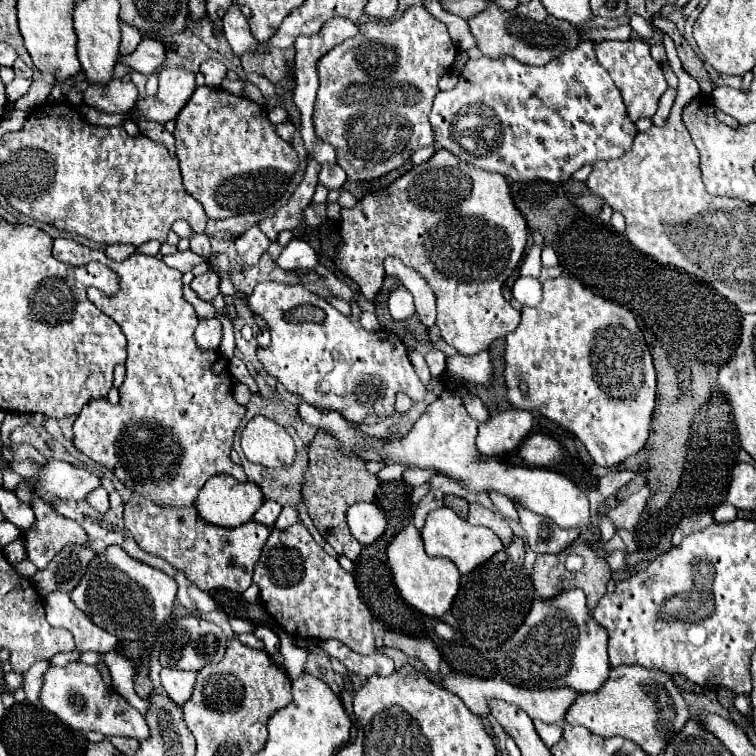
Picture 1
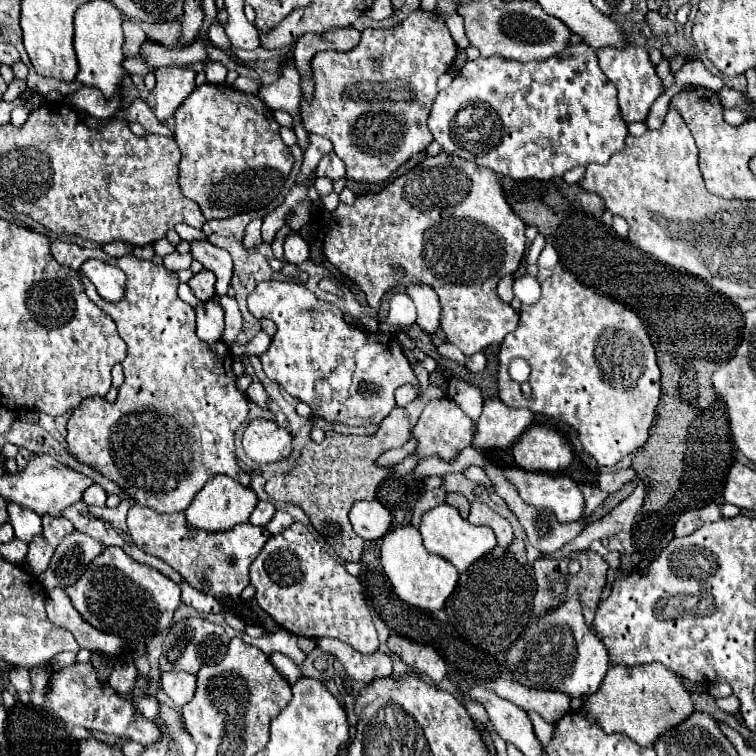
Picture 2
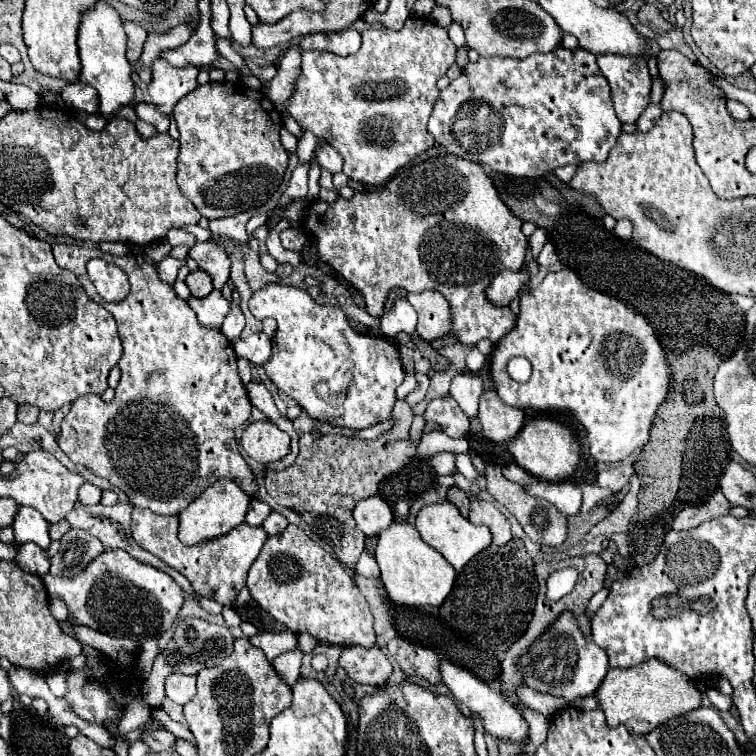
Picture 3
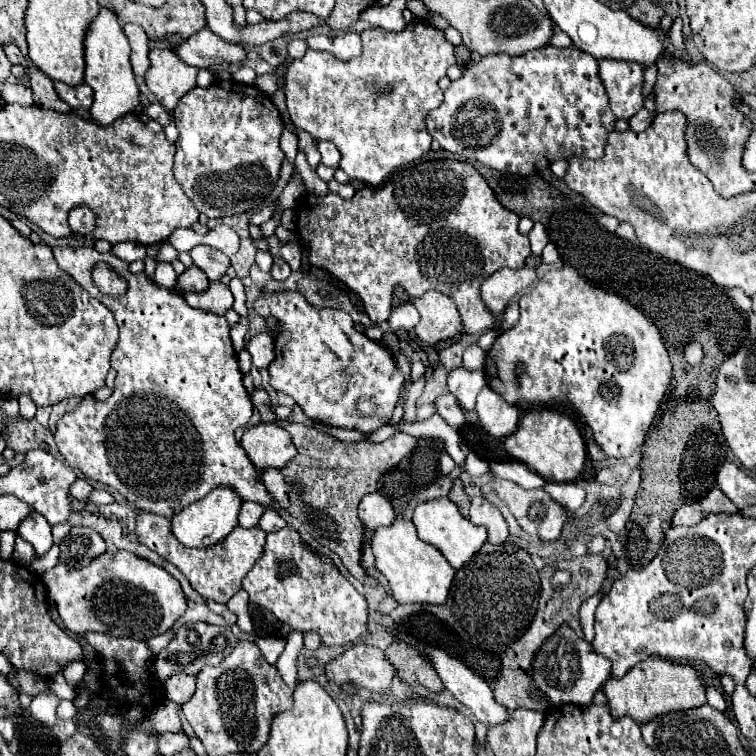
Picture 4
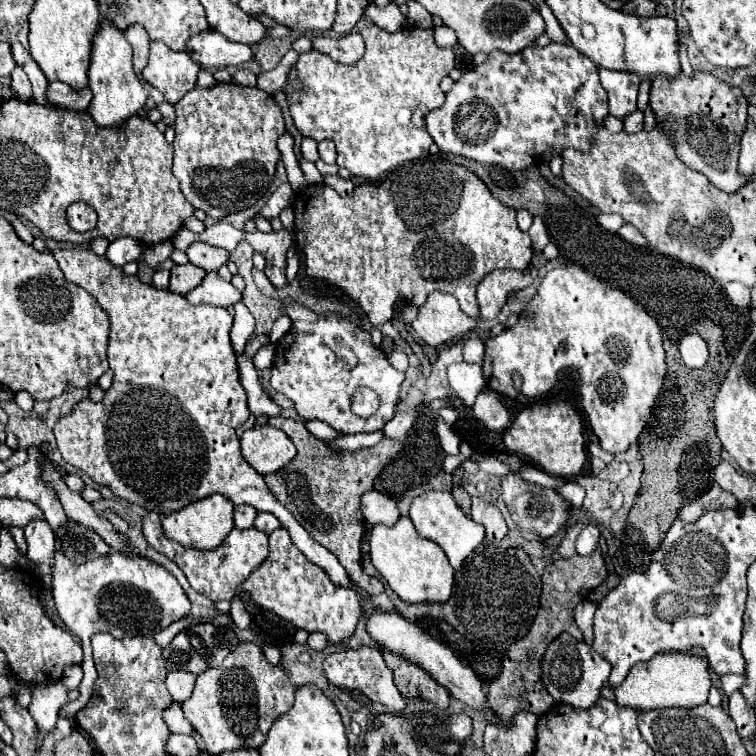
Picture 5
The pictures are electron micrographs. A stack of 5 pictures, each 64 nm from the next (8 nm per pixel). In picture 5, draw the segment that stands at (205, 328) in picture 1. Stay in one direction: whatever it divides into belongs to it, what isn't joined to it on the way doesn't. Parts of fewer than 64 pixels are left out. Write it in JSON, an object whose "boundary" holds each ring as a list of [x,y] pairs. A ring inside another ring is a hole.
{"boundary":[[[208,272],[204,280],[186,294],[186,300],[190,304],[210,304],[210,306],[222,306],[228,308],[236,304],[242,298],[242,292],[236,290],[230,282],[220,278],[218,272]]]}

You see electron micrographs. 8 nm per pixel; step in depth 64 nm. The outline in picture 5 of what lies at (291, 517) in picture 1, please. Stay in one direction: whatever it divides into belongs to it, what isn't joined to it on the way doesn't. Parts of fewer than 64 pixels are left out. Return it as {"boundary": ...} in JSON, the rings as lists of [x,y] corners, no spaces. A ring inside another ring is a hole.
{"boundary":[[[258,512],[256,520],[254,520],[254,528],[262,530],[262,532],[266,532],[266,534],[274,532],[274,530],[280,528],[280,526],[282,526],[282,524],[278,522],[278,518],[272,516],[272,514],[268,514],[268,512]]]}

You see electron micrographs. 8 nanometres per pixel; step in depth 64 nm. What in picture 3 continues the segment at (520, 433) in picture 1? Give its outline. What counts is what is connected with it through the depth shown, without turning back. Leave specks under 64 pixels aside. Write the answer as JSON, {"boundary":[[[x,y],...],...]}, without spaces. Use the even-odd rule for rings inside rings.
{"boundary":[[[494,390],[482,392],[478,418],[482,422],[484,438],[498,444],[512,440],[524,426],[524,410],[504,404]]]}

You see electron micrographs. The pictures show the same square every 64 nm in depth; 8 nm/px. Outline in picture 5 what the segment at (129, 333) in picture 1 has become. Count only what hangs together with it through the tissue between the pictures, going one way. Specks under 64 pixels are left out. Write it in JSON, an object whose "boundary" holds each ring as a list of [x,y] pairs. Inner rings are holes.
{"boundary":[[[88,248],[54,250],[54,258],[64,276],[92,294],[100,308],[108,314],[108,364],[114,370],[112,386],[100,402],[89,398],[80,400],[72,406],[70,416],[56,422],[54,436],[62,458],[90,476],[96,484],[108,486],[118,498],[140,504],[162,516],[212,494],[226,496],[234,506],[248,504],[260,512],[270,512],[288,530],[298,550],[310,562],[318,564],[336,586],[358,590],[336,556],[312,540],[298,520],[272,496],[262,474],[258,474],[240,454],[236,428],[248,420],[250,412],[238,378],[236,354],[228,336],[234,320],[228,310],[218,306],[192,306],[176,292],[158,290],[152,284],[140,282],[138,276],[124,276],[122,268],[110,264],[104,256],[96,256]]]}

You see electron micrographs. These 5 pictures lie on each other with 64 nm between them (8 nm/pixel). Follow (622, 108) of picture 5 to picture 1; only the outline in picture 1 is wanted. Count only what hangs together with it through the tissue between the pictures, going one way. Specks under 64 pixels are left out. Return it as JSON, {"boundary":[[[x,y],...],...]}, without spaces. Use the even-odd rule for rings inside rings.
{"boundary":[[[604,40],[604,42],[596,44],[594,50],[598,56],[598,62],[604,66],[604,70],[610,74],[610,78],[622,92],[626,112],[628,112],[628,116],[632,116],[630,120],[636,122],[640,118],[650,118],[658,108],[660,96],[668,88],[664,74],[660,70],[660,64],[654,62],[650,56],[650,46],[644,40],[626,40],[626,42]]]}

